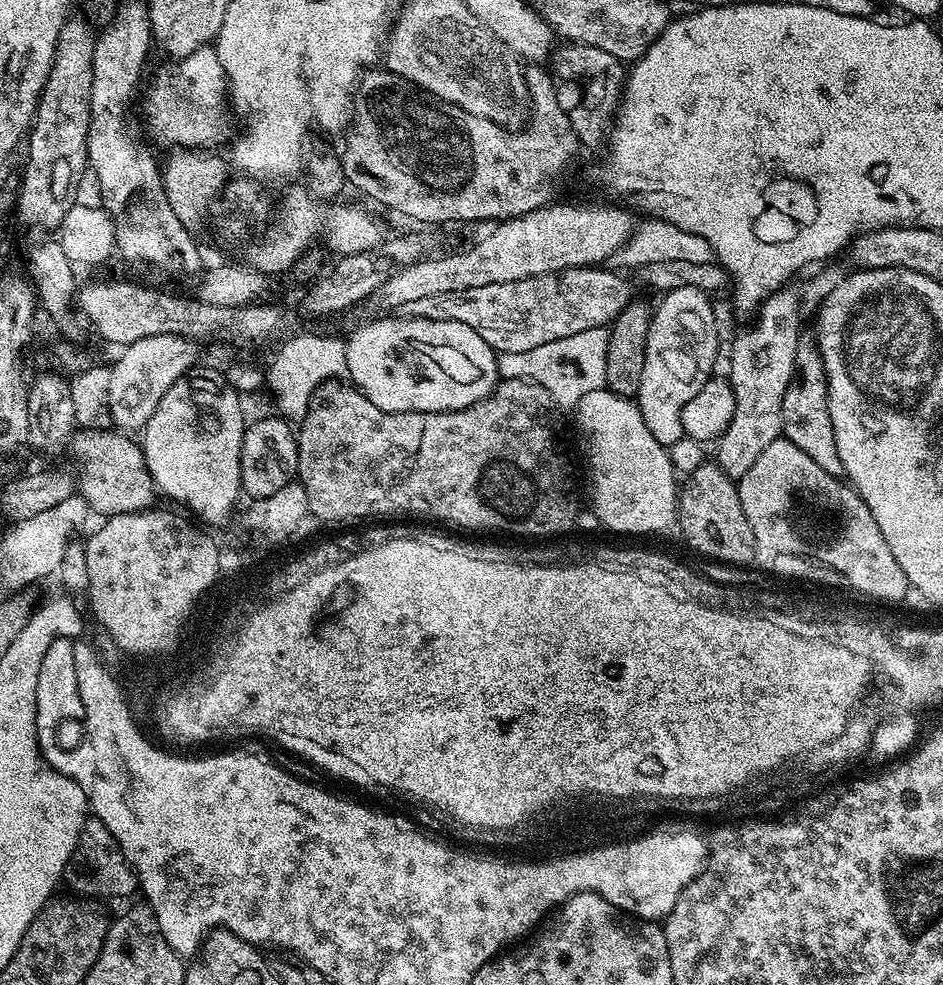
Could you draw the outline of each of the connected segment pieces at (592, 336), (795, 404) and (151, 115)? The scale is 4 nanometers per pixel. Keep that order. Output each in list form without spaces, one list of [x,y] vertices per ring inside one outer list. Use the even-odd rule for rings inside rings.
[[[608,328],[582,330],[582,334],[570,334],[570,338],[546,342],[546,346],[522,350],[522,354],[499,353],[496,357],[497,373],[505,380],[530,380],[550,394],[553,405],[575,409],[579,400],[590,394],[590,390],[605,387],[608,333]]]
[[[801,331],[798,350],[794,350],[794,374],[790,374],[790,386],[782,397],[783,439],[794,442],[798,450],[804,451],[826,474],[844,476],[842,458],[838,458],[838,442],[834,442],[834,422],[830,422],[828,405],[828,379],[826,366],[811,331]]]
[[[205,46],[194,50],[194,54],[190,54],[186,58],[169,63],[169,68],[164,68],[152,81],[148,84],[148,89],[144,92],[144,128],[148,131],[147,139],[153,140],[156,144],[161,144],[162,147],[168,148],[167,150],[177,149],[203,149],[212,150],[215,149],[215,144],[220,144],[228,136],[228,131],[232,128],[232,120],[228,117],[228,110],[230,111],[230,95],[227,74],[225,74],[222,64],[219,62],[218,54],[215,47]]]

